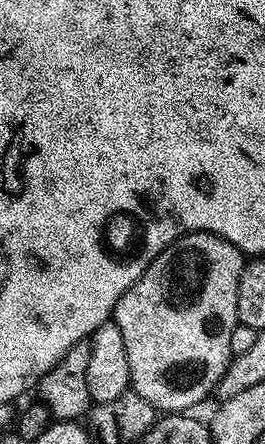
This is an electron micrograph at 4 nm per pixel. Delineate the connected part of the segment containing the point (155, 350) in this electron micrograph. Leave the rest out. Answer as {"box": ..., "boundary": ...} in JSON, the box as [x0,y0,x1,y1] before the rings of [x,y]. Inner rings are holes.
{"box":[111,232,247,414],"boundary":[[[186,232],[178,236],[173,243],[169,244],[147,266],[145,273],[131,285],[119,298],[115,306],[111,320],[123,330],[123,338],[127,342],[127,354],[131,366],[131,378],[129,383],[132,391],[138,392],[143,398],[153,403],[154,408],[161,414],[181,414],[193,407],[204,398],[208,392],[212,393],[221,380],[221,375],[229,369],[229,361],[233,356],[231,350],[231,330],[235,330],[237,322],[237,299],[239,298],[239,278],[243,274],[247,263],[246,253],[240,252],[231,242],[227,242],[221,236],[213,232]]]}

